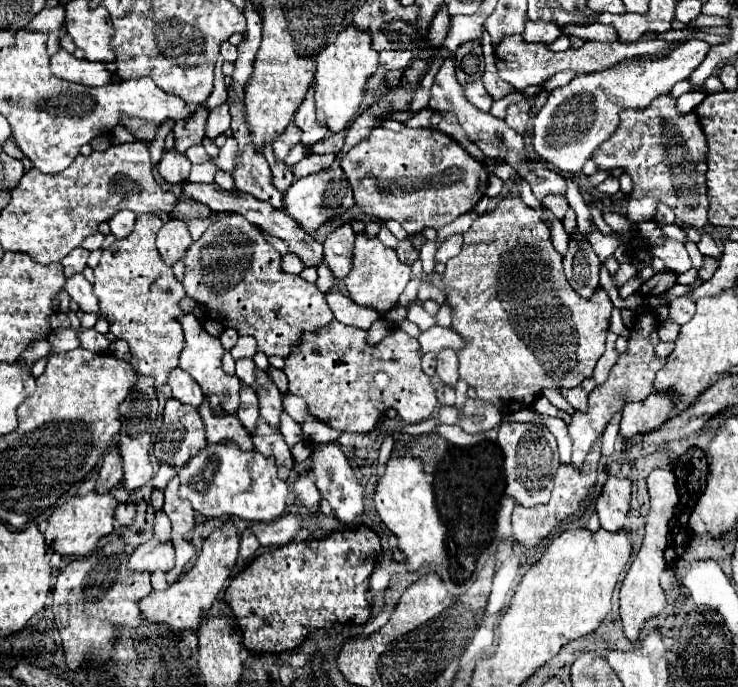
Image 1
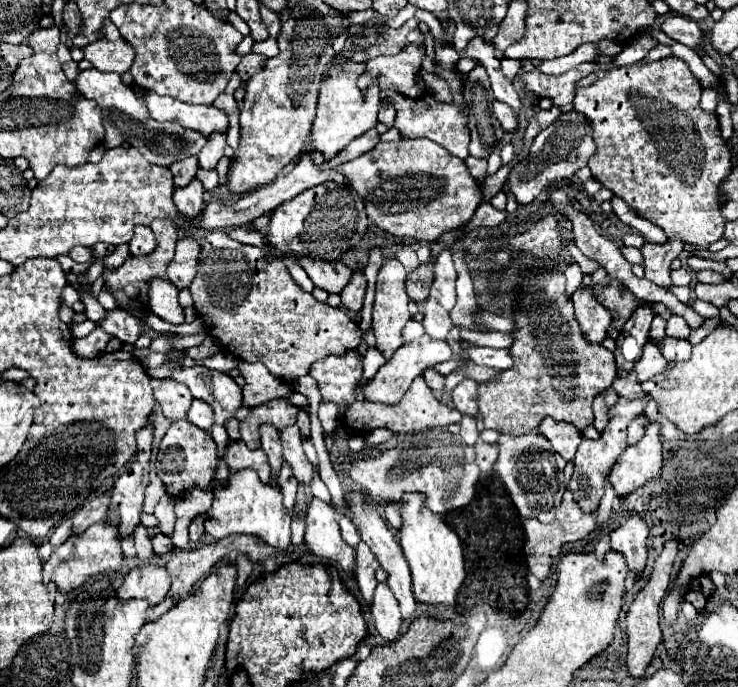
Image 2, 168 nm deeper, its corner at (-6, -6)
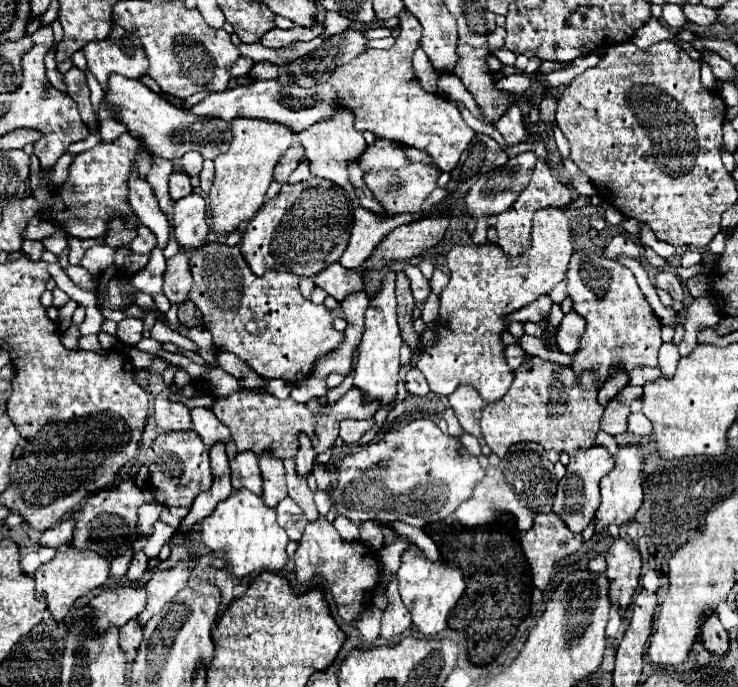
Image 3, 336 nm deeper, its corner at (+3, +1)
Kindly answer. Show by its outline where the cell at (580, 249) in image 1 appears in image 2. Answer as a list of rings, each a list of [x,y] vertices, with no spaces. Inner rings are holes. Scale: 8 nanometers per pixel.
[[[580,285],[572,295],[572,303],[576,309],[576,319],[584,329],[584,335],[592,343],[602,343],[606,339],[608,325],[612,323],[612,315],[594,297],[594,285],[588,285],[588,287]]]

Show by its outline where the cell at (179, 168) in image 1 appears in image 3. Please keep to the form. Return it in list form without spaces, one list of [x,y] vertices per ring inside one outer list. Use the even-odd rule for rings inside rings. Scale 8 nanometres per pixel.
[[[189,194],[189,198],[181,198],[175,202],[175,214],[173,214],[173,228],[175,228],[175,240],[183,250],[201,250],[207,244],[207,204],[203,196]]]

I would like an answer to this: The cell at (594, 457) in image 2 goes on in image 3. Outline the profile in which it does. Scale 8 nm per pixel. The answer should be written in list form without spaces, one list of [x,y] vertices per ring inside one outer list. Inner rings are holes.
[[[593,446],[591,450],[579,450],[579,454],[571,456],[565,478],[557,486],[557,494],[553,500],[553,512],[567,524],[573,534],[581,534],[595,516],[595,510],[601,504],[599,482],[601,478],[613,470],[613,456],[603,446]]]

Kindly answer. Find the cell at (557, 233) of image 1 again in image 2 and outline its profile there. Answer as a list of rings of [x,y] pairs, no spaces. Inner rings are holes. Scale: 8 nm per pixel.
[[[568,263],[564,267],[564,275],[566,275],[566,293],[572,295],[576,291],[576,287],[580,285],[582,281],[582,271],[580,271],[580,265],[578,263]]]

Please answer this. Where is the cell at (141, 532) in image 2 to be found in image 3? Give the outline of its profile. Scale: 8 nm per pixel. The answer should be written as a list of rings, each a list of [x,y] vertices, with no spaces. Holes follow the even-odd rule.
[[[137,552],[137,554],[133,556],[133,560],[131,560],[131,564],[129,564],[129,572],[127,572],[127,578],[129,578],[131,584],[141,582],[141,578],[143,578],[143,574],[145,574],[145,570],[147,570],[147,564],[149,564],[149,560],[147,560],[147,556],[145,556],[143,552]]]

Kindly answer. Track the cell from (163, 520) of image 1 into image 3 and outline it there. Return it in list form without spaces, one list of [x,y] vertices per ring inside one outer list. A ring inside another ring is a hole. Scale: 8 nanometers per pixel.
[[[181,560],[177,562],[175,568],[161,572],[161,570],[153,570],[149,584],[145,586],[147,590],[147,606],[145,610],[135,618],[135,622],[143,628],[147,624],[147,620],[151,616],[155,616],[157,612],[161,612],[161,608],[165,604],[169,604],[173,600],[173,596],[183,590],[187,586],[189,574],[195,568],[197,560]]]

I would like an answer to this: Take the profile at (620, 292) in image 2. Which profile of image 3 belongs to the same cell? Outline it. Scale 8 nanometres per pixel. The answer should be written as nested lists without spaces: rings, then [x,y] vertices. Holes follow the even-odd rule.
[[[571,232],[571,244],[573,256],[567,270],[567,298],[573,302],[573,310],[585,318],[585,332],[571,362],[575,374],[581,376],[585,370],[597,372],[597,388],[601,388],[615,368],[631,374],[637,366],[659,366],[657,354],[663,344],[661,322],[639,290],[633,272],[617,260],[585,256],[575,232]]]

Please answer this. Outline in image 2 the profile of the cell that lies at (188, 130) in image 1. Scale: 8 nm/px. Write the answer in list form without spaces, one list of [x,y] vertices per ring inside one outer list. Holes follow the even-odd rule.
[[[192,155],[192,157],[186,157],[184,161],[178,161],[170,167],[172,175],[174,175],[174,185],[176,187],[184,187],[194,175],[196,175],[196,169],[198,169],[198,159]]]

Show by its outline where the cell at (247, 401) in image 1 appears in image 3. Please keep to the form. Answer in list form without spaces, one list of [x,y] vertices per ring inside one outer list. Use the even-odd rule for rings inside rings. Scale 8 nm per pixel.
[[[263,454],[263,458],[259,458],[259,468],[263,474],[263,500],[269,508],[275,508],[283,498],[287,498],[283,462],[271,458],[271,454]]]

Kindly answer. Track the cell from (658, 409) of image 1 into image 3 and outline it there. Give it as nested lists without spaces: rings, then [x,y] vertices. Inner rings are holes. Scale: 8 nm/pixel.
[[[639,446],[619,448],[619,454],[615,458],[615,468],[601,482],[601,506],[595,512],[595,532],[597,534],[607,532],[609,526],[629,524],[635,518],[635,514],[643,502],[641,464],[643,464],[643,456],[639,452]]]

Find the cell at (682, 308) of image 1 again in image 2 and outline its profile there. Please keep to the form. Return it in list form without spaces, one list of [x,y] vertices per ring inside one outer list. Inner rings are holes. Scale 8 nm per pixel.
[[[700,299],[692,301],[690,307],[704,319],[710,319],[710,317],[716,317],[718,315],[718,307],[714,307],[714,305],[706,303],[706,301],[700,301]]]

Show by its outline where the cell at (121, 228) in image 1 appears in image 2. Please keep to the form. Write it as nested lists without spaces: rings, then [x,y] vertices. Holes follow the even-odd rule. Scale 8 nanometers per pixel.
[[[136,225],[134,229],[134,237],[128,241],[130,253],[132,255],[140,255],[140,253],[150,253],[156,247],[156,239],[150,227],[146,225]]]

